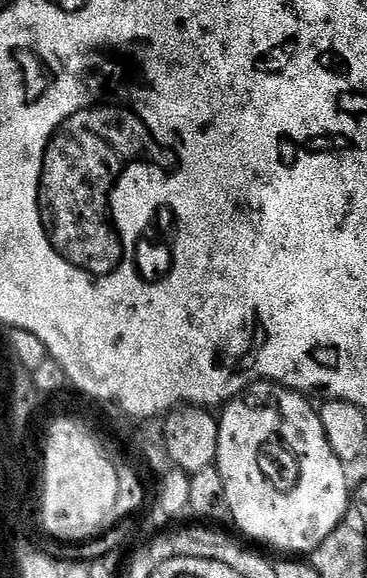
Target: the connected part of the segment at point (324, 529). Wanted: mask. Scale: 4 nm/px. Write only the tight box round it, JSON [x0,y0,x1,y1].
[214,386,350,556]

